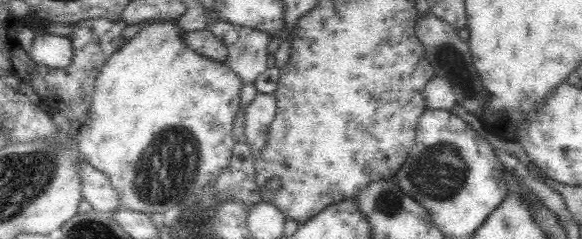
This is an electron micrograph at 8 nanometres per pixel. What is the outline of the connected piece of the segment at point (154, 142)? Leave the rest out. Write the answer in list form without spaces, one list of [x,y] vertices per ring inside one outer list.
[[[162,17],[148,19],[147,23],[140,28],[140,31],[129,40],[126,40],[122,48],[119,48],[104,63],[95,80],[92,104],[88,108],[85,119],[75,124],[74,128],[68,132],[72,136],[72,142],[75,142],[89,166],[102,172],[110,179],[110,184],[114,186],[120,196],[121,207],[130,211],[142,212],[144,216],[155,212],[164,213],[175,207],[182,206],[187,202],[188,196],[192,196],[198,189],[211,184],[222,174],[224,168],[229,166],[235,144],[233,127],[234,118],[240,108],[242,79],[227,64],[210,60],[188,47],[186,41],[184,41],[184,35],[182,35],[184,32],[184,29],[176,25],[175,20],[162,19]]]

